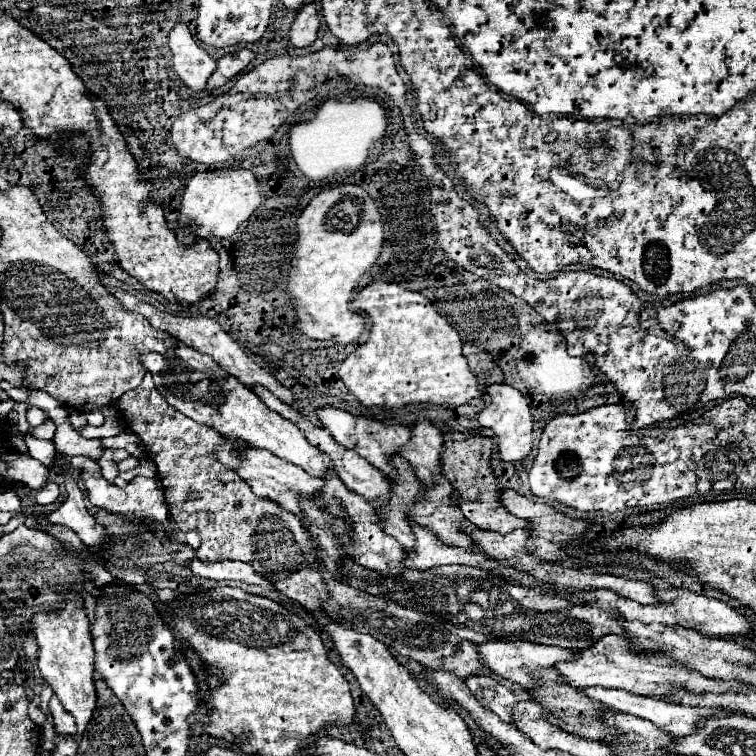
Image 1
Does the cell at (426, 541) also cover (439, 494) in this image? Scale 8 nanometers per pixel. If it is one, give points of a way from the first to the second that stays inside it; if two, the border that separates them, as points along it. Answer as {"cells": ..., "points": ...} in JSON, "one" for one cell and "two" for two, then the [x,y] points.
{"cells":"two","points":[[410,521],[433,531],[433,534],[436,534],[437,538],[441,539],[441,542],[449,546],[466,551],[478,551]]}

